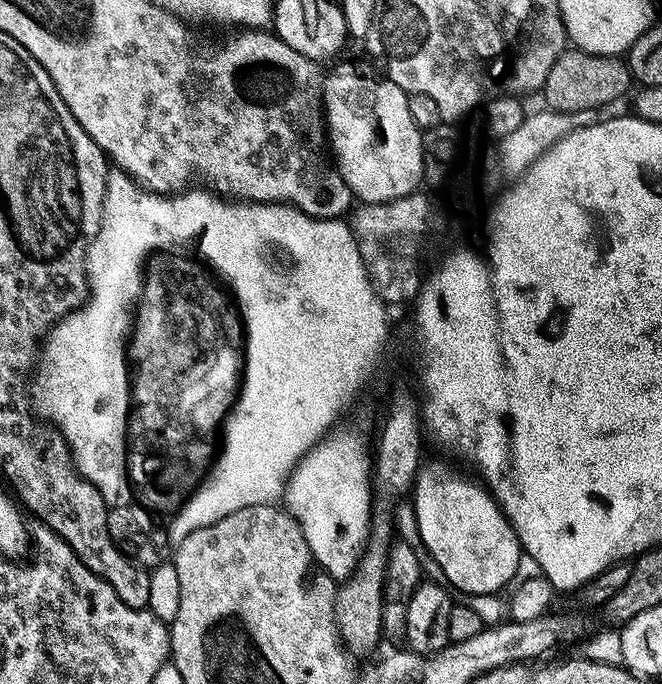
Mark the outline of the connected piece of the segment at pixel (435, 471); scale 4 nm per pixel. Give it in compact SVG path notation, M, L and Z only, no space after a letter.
M425 463L421 467L420 471L416 473L414 485L416 532L420 535L425 550L432 555L433 562L440 567L441 574L439 575L453 589L456 587L458 591L469 592L472 596L488 596L491 592L498 591L499 588L507 589L517 579L516 571L520 568L522 549L520 540L516 537L516 531L512 528L512 523L505 518L503 510L492 497L492 493L484 487L483 483L469 476L455 472L448 464Z

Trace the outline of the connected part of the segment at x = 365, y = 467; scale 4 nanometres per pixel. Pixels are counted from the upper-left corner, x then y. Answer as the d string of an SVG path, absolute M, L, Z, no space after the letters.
M340 426L335 430L328 433L324 439L319 440L315 446L312 447L309 452L305 454L303 458L296 463L296 468L292 472L292 475L288 478L288 483L284 485L284 494L282 497L283 507L290 513L291 516L296 519L298 526L302 530L302 534L306 538L306 546L310 546L312 551L312 557L316 559L317 564L337 582L343 582L351 576L361 556L364 554L364 546L368 542L368 522L374 515L374 456L371 451L367 452L365 456L348 456L348 426Z

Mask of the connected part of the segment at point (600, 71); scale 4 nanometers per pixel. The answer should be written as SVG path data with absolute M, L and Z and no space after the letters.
M569 47L550 66L550 74L546 74L546 82L542 89L543 102L555 112L579 112L580 110L594 110L615 105L615 100L620 100L628 92L628 87L633 87L632 72L627 63L618 56L599 56L586 54L580 48Z

